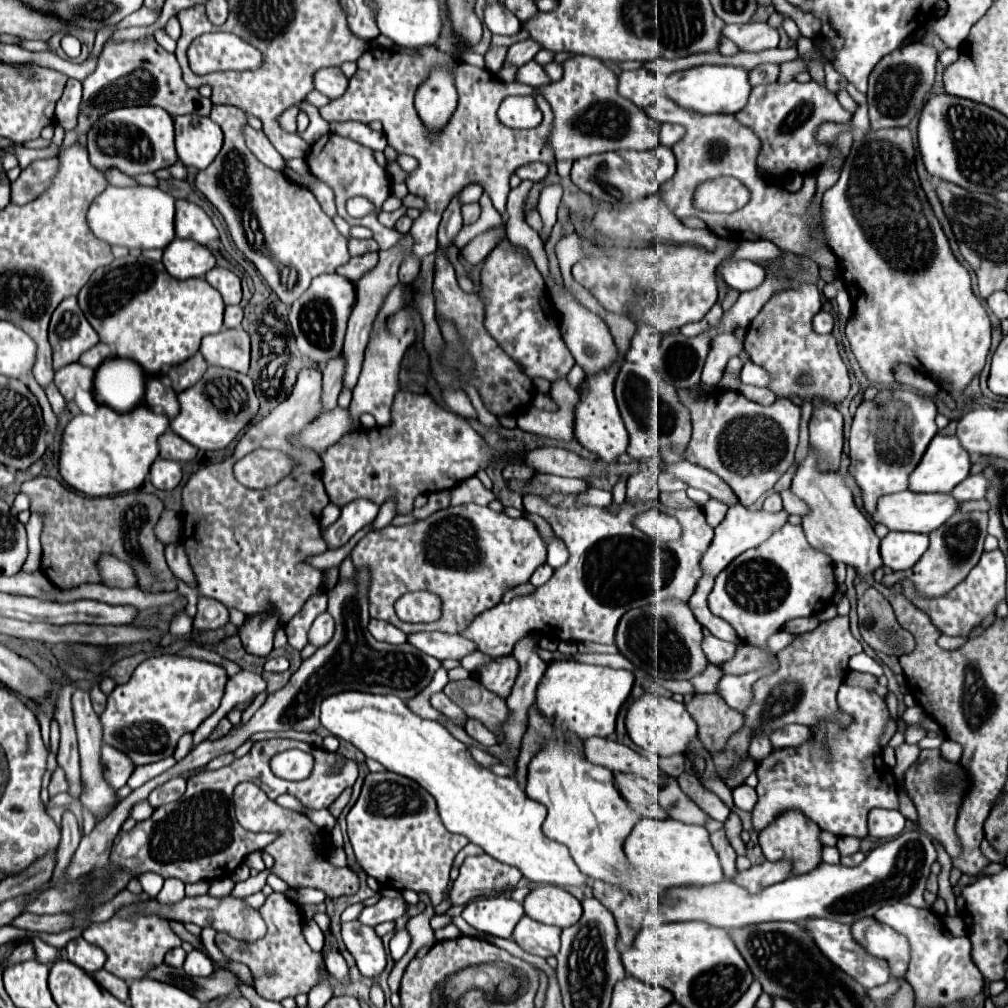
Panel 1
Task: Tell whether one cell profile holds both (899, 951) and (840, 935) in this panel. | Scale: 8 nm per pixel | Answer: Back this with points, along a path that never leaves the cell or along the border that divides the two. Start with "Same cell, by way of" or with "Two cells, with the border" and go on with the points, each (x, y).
Two cells, with the border (849, 924), (854, 939), (870, 955), (875, 955), (878, 959), (883, 959), (888, 963), (891, 978)

